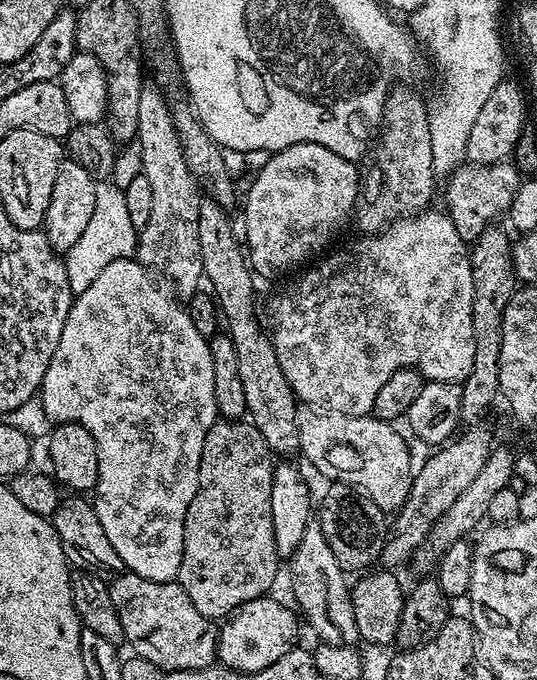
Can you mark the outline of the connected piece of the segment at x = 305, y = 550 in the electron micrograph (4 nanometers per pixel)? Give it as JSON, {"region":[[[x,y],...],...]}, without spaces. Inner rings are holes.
{"region":[[[310,522],[306,526],[306,534],[302,534],[298,550],[294,550],[287,561],[286,572],[287,568],[292,575],[292,596],[297,604],[295,607],[302,616],[304,611],[303,619],[306,624],[308,619],[309,626],[320,635],[319,639],[326,644],[359,645],[361,638],[358,622],[354,622],[349,577],[338,566],[338,558],[334,558],[334,550],[330,550],[330,542],[326,542],[326,534],[322,534],[322,526],[318,522]]]}

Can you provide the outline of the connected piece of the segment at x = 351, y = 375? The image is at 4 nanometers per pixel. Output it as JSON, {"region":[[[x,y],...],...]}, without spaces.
{"region":[[[432,211],[406,216],[382,232],[361,235],[361,240],[337,252],[329,251],[312,266],[317,268],[309,267],[303,273],[296,292],[286,293],[277,302],[272,344],[278,354],[278,366],[282,366],[282,374],[286,374],[286,382],[290,382],[301,405],[343,416],[367,416],[378,390],[398,370],[417,368],[425,381],[450,385],[464,381],[470,374],[470,366],[474,366],[470,248],[454,230],[447,211]]]}

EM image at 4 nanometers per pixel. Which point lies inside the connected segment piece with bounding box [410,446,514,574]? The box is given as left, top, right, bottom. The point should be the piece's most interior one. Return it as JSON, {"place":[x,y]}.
{"place":[473,505]}

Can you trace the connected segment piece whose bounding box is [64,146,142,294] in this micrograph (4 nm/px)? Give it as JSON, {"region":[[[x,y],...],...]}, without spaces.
{"region":[[[128,146],[119,153],[114,162],[110,182],[97,183],[94,190],[94,214],[90,214],[90,222],[86,222],[86,230],[82,230],[78,242],[70,248],[66,254],[64,265],[66,274],[70,278],[70,290],[73,294],[79,294],[102,274],[110,262],[127,260],[135,253],[138,243],[138,229],[130,222],[130,210],[126,207],[126,194],[123,188],[130,186],[134,178],[142,174],[142,154],[139,147]]]}

